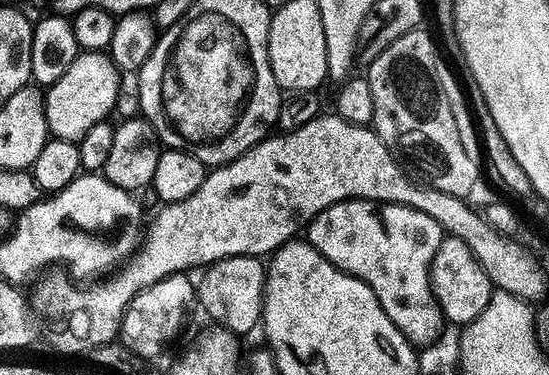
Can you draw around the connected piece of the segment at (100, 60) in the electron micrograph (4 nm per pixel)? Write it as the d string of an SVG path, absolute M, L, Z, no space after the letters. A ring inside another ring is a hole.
M81 51L71 61L71 69L59 77L45 91L45 112L49 130L58 139L79 141L96 123L104 123L110 118L117 94L121 91L122 72L105 51Z

